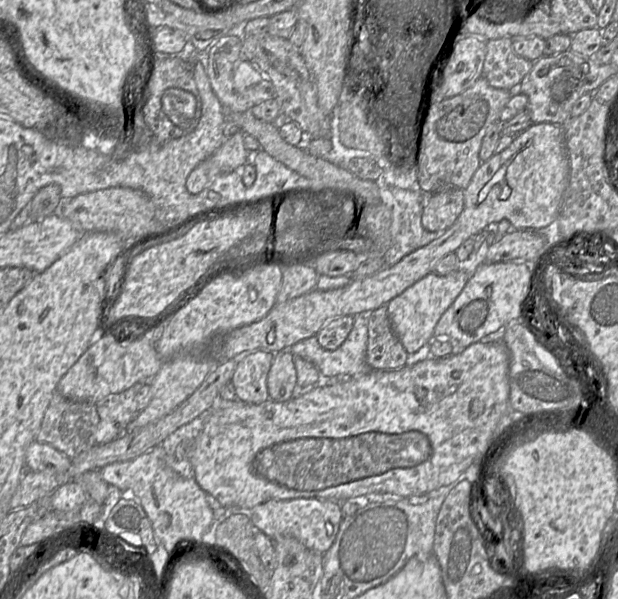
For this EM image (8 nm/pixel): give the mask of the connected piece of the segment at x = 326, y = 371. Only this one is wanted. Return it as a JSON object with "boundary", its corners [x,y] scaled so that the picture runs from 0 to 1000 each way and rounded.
{"boundary":[[[595,524],[573,528],[573,543],[558,569],[542,584],[528,584],[503,561],[472,576],[468,584],[506,606],[523,633],[545,633],[549,626],[583,628],[602,616],[592,603],[595,571]]]}

